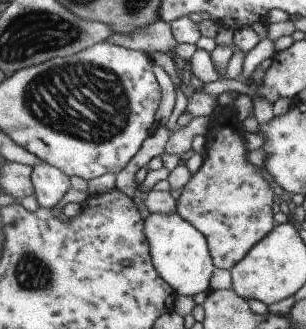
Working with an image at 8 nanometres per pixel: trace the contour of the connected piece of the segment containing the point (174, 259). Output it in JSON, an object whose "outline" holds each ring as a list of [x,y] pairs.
{"outline":[[[177,212],[170,214],[150,213],[144,220],[144,231],[145,237],[149,241],[149,253],[154,268],[176,291],[176,294],[194,296],[200,292],[210,291],[210,279],[216,268],[209,253],[206,237],[197,228],[194,228],[193,224],[190,224]]]}

